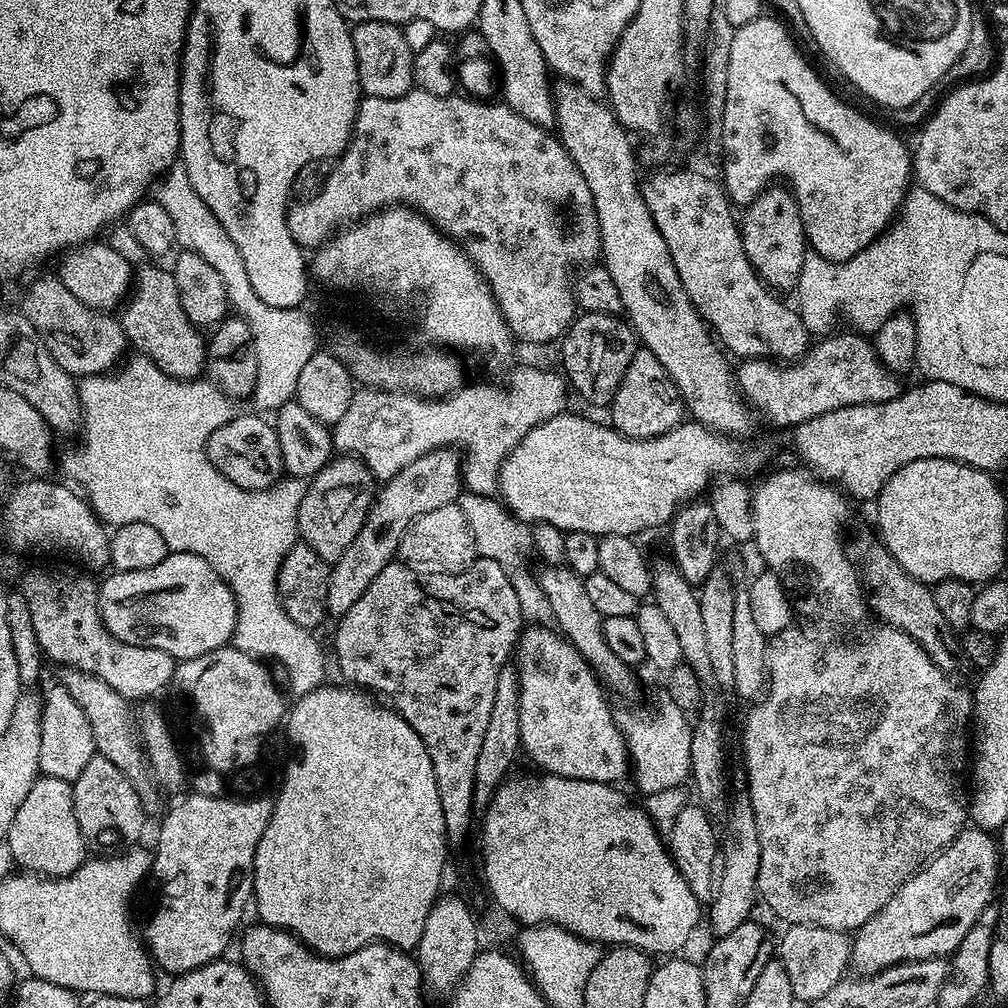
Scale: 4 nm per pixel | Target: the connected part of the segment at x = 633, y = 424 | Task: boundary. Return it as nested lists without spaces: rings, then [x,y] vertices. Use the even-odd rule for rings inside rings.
[[[637,347],[634,358],[610,405],[612,412],[611,427],[622,436],[634,440],[650,440],[667,436],[672,429],[679,427],[686,416],[684,401],[676,383],[666,374],[662,362],[649,348]]]

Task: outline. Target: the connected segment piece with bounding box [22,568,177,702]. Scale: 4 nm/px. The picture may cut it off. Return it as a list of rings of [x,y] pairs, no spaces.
[[[32,568],[24,576],[22,593],[26,606],[29,607],[31,621],[40,651],[56,664],[69,664],[80,674],[95,673],[106,684],[109,684],[120,696],[133,702],[143,701],[143,696],[152,696],[163,690],[167,684],[173,683],[176,674],[177,661],[164,650],[143,648],[142,646],[128,645],[119,641],[103,627],[97,626],[92,632],[92,612],[94,616],[94,586],[88,576],[80,572],[67,572],[64,568]]]

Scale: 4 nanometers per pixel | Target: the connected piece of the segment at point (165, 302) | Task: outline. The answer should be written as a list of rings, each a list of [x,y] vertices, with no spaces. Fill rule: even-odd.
[[[164,268],[135,269],[134,283],[127,297],[128,305],[124,313],[119,313],[120,328],[124,331],[125,341],[132,344],[137,353],[147,356],[166,374],[181,379],[197,377],[200,367],[206,364],[206,340],[195,325],[186,318],[178,298],[175,275]]]

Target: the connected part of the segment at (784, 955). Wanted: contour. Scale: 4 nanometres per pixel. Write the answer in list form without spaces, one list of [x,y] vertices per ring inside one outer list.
[[[789,924],[783,929],[784,937],[780,940],[778,959],[786,966],[790,974],[790,990],[794,990],[797,1001],[811,996],[815,1001],[821,1000],[834,986],[845,979],[844,972],[852,960],[852,940],[849,933],[839,932],[833,928],[823,928],[817,924]]]

